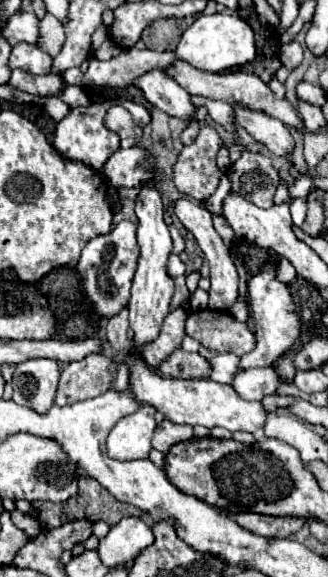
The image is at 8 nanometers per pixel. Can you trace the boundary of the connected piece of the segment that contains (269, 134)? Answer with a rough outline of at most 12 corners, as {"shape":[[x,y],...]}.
{"shape":[[234,102],[236,124],[272,154],[292,152],[294,140],[278,118]]}

